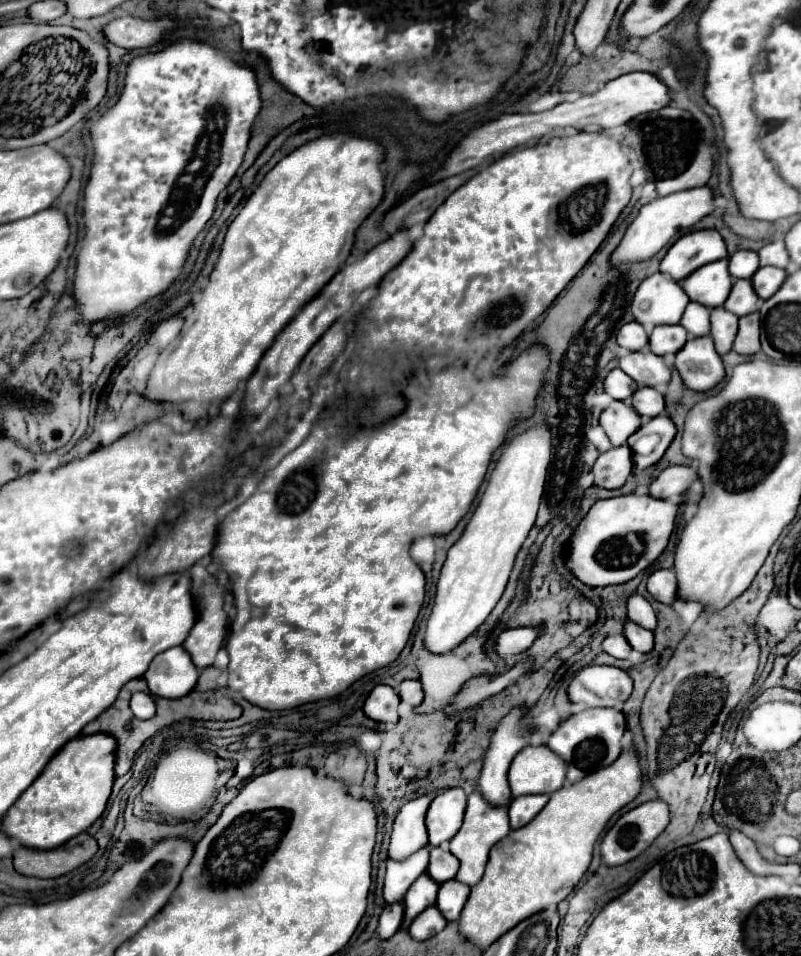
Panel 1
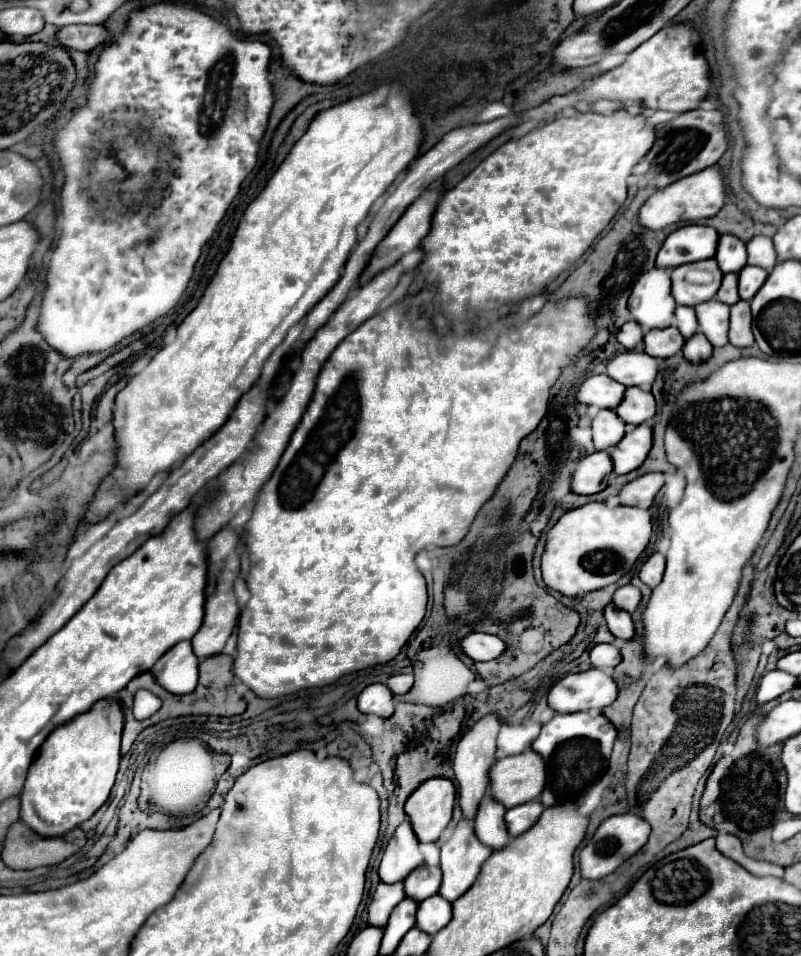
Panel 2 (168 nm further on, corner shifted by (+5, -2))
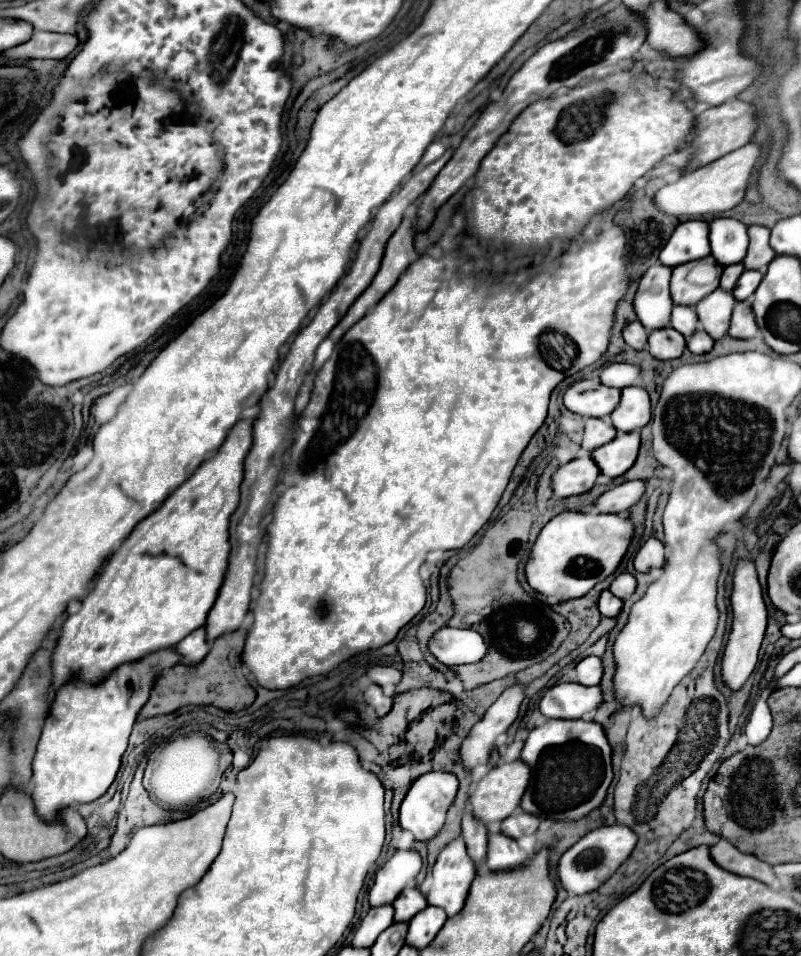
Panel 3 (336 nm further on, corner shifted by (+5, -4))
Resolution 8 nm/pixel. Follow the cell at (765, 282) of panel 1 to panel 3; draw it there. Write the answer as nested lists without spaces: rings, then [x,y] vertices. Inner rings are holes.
[[[744,270],[742,276],[738,278],[736,288],[732,290],[732,294],[736,296],[736,300],[746,300],[758,288],[760,280],[762,280],[762,274],[758,270]]]

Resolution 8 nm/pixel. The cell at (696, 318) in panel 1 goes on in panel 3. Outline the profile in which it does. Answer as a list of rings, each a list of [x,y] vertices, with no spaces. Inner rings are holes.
[[[674,306],[674,310],[672,310],[672,328],[678,330],[684,338],[692,336],[696,332],[696,328],[698,328],[696,310],[694,308]]]

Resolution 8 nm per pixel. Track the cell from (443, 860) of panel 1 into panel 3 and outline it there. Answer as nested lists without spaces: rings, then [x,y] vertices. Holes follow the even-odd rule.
[[[406,888],[392,906],[394,906],[394,922],[410,922],[412,916],[416,916],[416,912],[422,912],[428,904],[418,888]]]

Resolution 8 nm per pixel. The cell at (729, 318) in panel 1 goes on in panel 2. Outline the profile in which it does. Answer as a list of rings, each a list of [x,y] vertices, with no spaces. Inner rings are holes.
[[[718,300],[702,302],[694,308],[700,324],[700,332],[708,338],[708,342],[714,348],[728,344],[728,318],[730,318],[730,306],[722,304]]]

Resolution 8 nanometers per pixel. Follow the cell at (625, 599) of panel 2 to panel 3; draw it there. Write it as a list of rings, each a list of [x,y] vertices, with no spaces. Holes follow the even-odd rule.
[[[630,572],[618,574],[618,576],[614,578],[614,582],[610,584],[610,592],[612,592],[614,596],[618,596],[620,600],[628,600],[628,598],[632,596],[634,588],[636,588],[636,578],[634,578]]]

